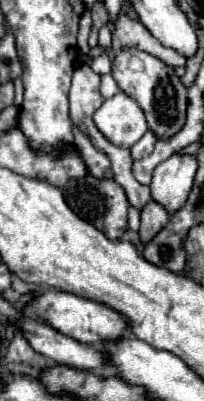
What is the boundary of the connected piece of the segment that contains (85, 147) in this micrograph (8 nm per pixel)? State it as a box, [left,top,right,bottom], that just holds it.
[71,124,113,178]

